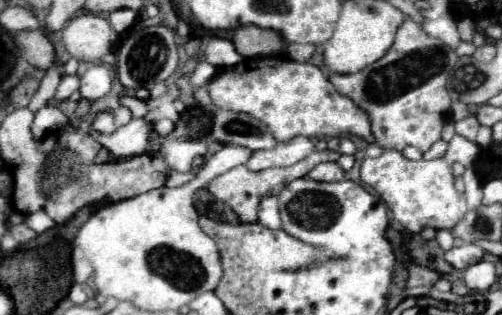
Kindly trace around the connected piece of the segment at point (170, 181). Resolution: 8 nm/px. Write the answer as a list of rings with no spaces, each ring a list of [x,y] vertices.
[[[168,166],[168,176],[166,176],[166,184],[164,186],[168,186],[168,188],[180,188],[180,186],[192,182],[196,178],[196,174],[198,172],[192,174],[192,168],[188,172],[178,172],[178,170]]]

